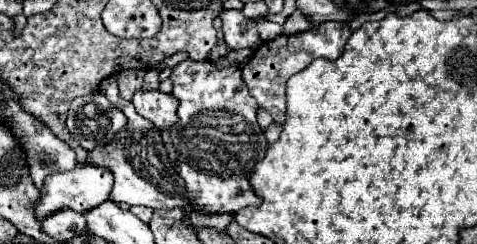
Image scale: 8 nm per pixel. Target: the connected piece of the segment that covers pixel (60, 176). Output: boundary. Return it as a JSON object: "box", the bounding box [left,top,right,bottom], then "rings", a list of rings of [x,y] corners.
{"box":[35,164,113,220],"rings":[[[77,164],[69,172],[53,172],[53,174],[49,174],[45,178],[45,184],[41,188],[41,196],[35,202],[35,216],[39,220],[43,220],[49,214],[55,214],[55,212],[59,212],[63,208],[85,214],[85,212],[97,208],[99,204],[103,204],[109,198],[111,188],[113,188],[113,174],[109,174],[109,170],[99,170],[97,166]]]}

